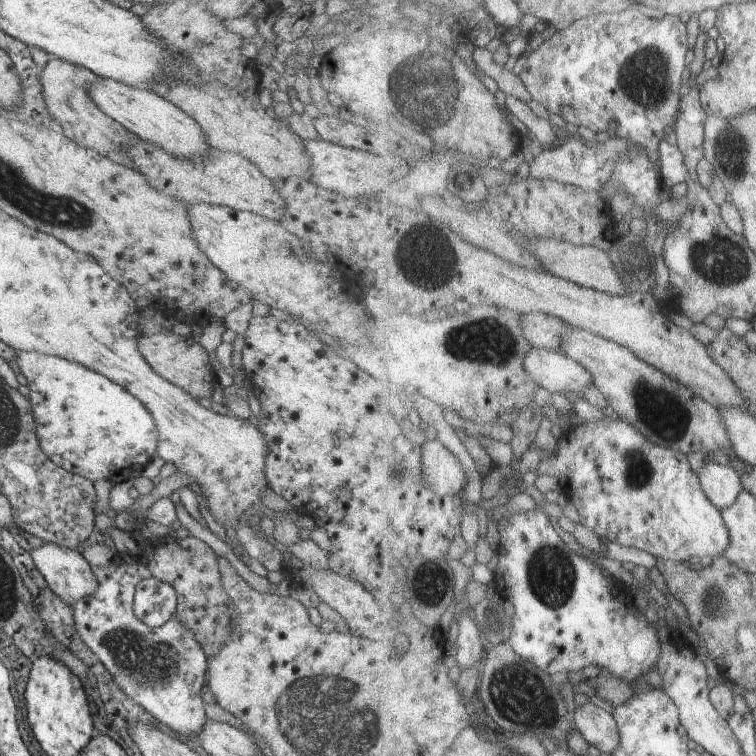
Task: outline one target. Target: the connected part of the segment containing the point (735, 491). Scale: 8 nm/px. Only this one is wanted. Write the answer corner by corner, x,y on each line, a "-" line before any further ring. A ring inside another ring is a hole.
706,461
700,474
708,497
722,510
735,506
746,491
742,474
733,465

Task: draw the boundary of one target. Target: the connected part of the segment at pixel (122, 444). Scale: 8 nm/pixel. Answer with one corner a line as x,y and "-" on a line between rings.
17,351
16,364
26,377
30,389
28,398
32,415
38,424
35,434
39,449
53,464
93,483
98,480
120,483
140,476
144,468
155,460
159,434
153,417
140,400
131,396
124,388
82,364
57,356

